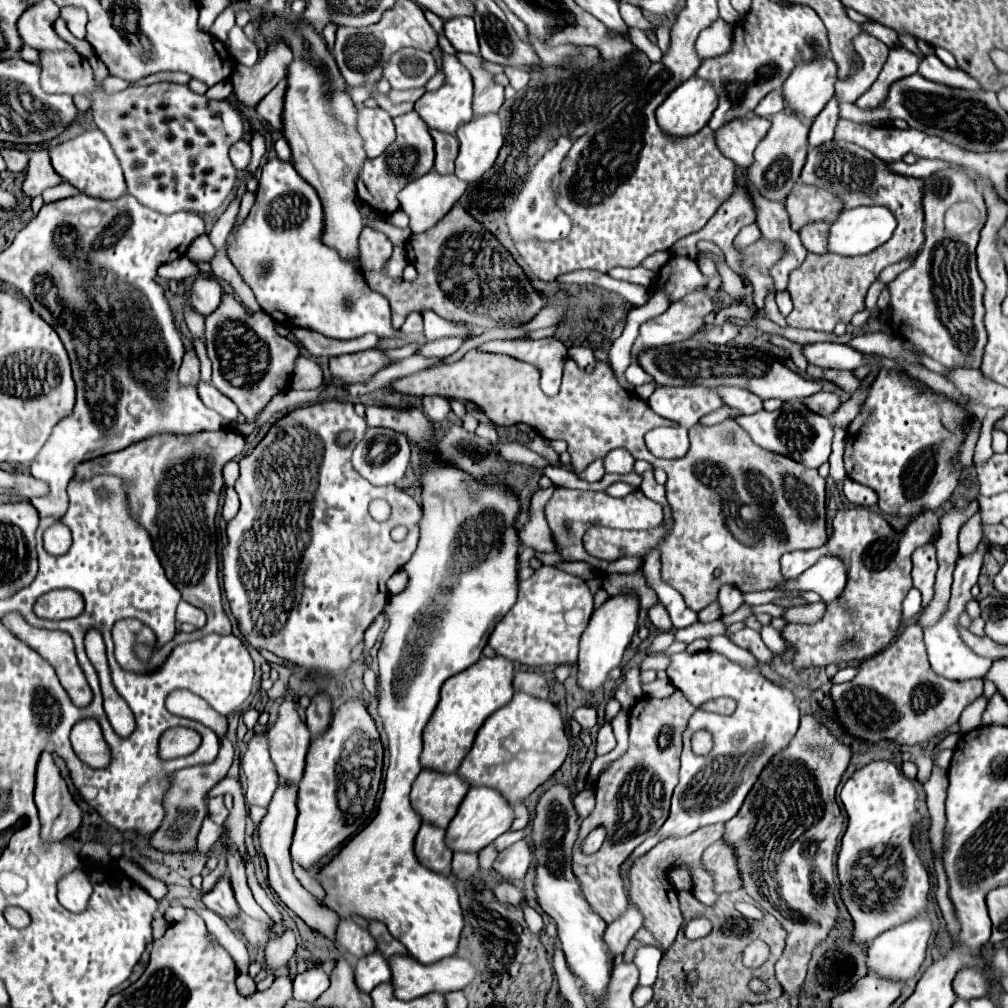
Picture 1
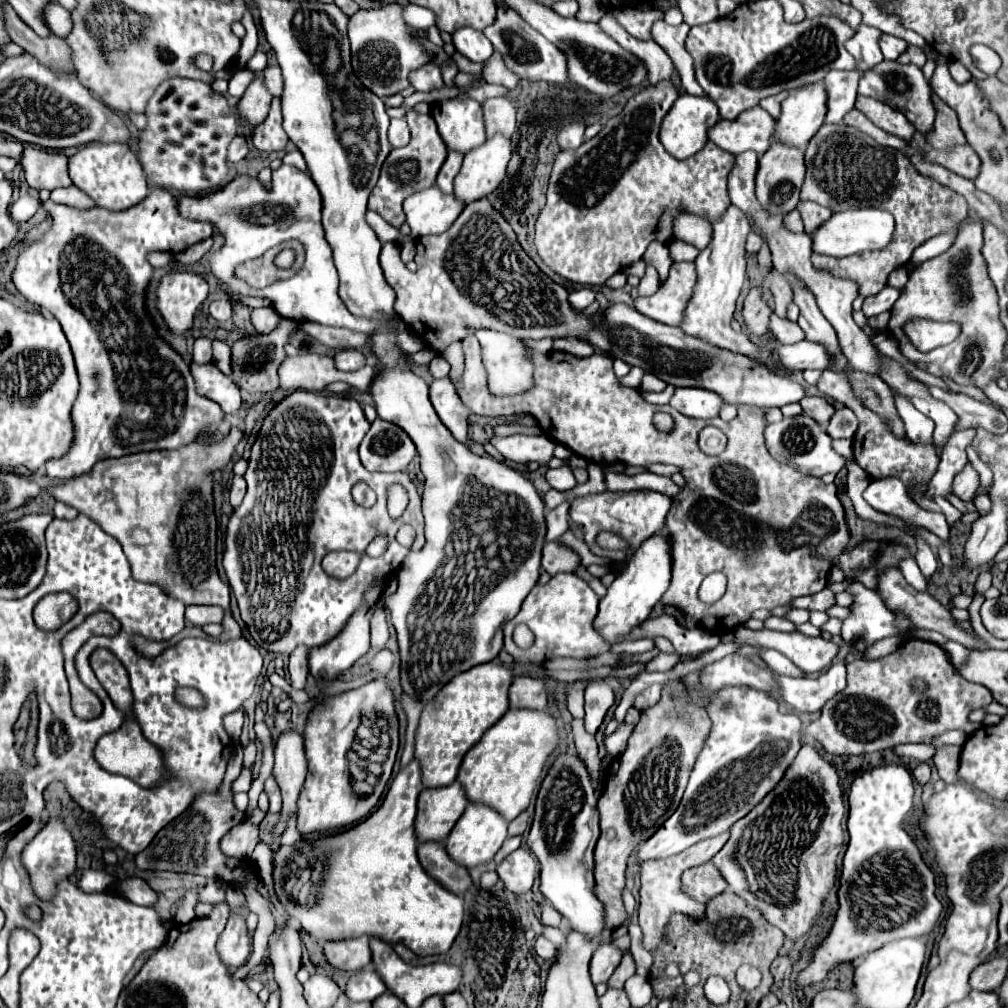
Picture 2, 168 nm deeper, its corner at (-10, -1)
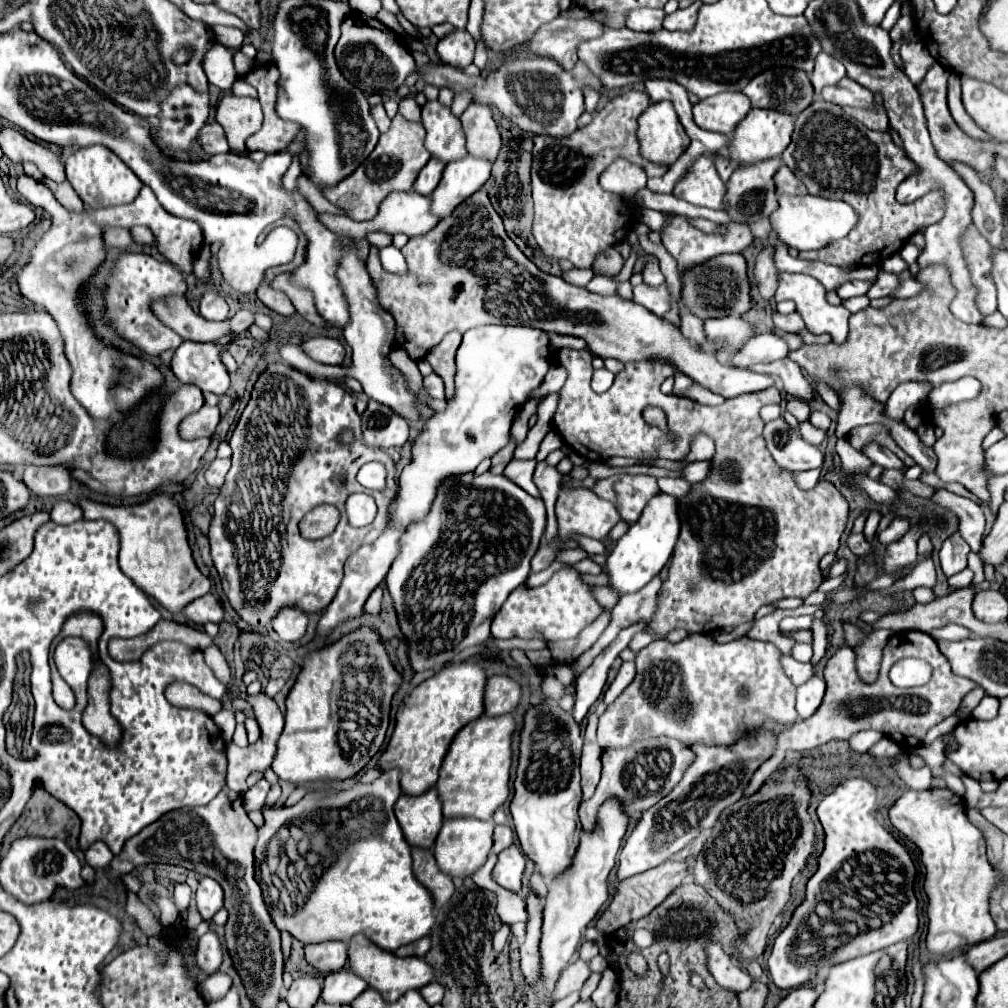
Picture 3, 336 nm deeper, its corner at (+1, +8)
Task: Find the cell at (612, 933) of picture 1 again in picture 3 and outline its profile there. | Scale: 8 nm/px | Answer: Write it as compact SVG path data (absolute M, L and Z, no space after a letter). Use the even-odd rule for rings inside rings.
M576 960L576 962L570 964L566 970L562 970L560 978L556 980L558 984L556 984L554 990L552 990L552 996L560 1000L560 998L564 998L564 996L568 996L568 994L572 994L572 992L578 992L588 976L590 976L588 962Z

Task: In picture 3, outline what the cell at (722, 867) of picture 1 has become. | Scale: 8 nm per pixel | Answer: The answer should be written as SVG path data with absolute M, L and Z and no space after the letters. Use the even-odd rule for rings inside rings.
M666 862L666 864L660 864L644 874L636 874L628 880L622 880L616 884L616 894L614 894L614 900L610 902L610 906L602 912L602 918L598 918L596 922L596 928L602 930L604 934L610 934L610 932L616 932L618 928L624 928L626 924L630 924L632 920L640 920L642 916L646 916L648 912L652 912L652 908L656 908L658 904L662 904L668 894L680 886L680 882L684 882L686 878L690 880L692 876L692 868L686 864L686 862Z

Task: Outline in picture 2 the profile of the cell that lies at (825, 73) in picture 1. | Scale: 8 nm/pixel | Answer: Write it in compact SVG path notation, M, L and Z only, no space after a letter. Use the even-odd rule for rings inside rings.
M809 83L795 89L781 105L775 139L787 145L807 147L827 115L827 89L823 83Z

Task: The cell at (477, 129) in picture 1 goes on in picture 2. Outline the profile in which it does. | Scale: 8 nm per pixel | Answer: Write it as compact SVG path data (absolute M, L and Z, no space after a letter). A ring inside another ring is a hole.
M501 133L471 149L463 159L459 175L455 177L455 195L463 203L471 203L489 195L499 181L503 181L509 159L511 141Z

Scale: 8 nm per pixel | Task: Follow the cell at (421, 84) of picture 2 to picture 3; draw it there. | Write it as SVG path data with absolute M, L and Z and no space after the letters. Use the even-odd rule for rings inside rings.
M516 56L504 60L500 68L486 76L468 76L452 66L438 64L428 68L424 80L426 84L436 84L438 88L446 86L456 94L470 92L472 102L498 108L504 118L522 130L556 138L568 136L576 130L578 118L584 112L584 88L590 86L596 92L602 90L602 82L588 70L582 60L578 60L572 70L564 70L556 60L546 56Z

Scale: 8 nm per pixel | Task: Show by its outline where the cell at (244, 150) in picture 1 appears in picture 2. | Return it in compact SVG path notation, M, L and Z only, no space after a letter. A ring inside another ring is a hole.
M237 135L237 137L231 141L231 145L229 145L229 155L227 155L227 159L229 159L231 163L237 163L237 161L245 159L245 155L247 155L245 137L243 137L243 135Z

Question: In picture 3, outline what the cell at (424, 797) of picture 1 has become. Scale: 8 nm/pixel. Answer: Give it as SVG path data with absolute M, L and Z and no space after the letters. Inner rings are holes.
M434 788L420 796L402 794L394 804L394 814L410 846L432 848L442 828L442 804Z

